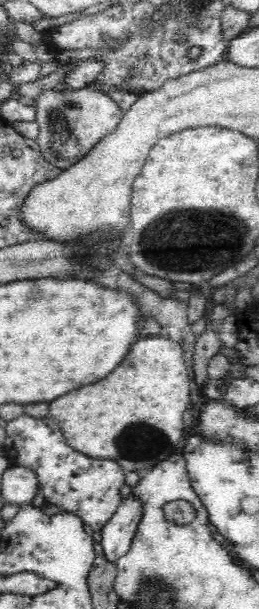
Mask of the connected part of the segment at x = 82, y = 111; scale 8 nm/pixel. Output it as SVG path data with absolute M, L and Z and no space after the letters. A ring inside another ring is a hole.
M88 86L69 92L61 92L60 88L52 89L31 103L37 109L35 122L40 127L37 143L42 155L62 170L73 166L91 152L99 140L117 129L124 116L124 112L107 94L91 90Z

